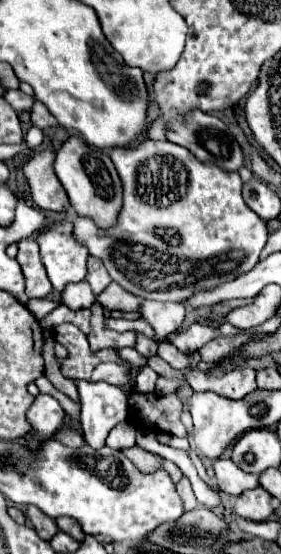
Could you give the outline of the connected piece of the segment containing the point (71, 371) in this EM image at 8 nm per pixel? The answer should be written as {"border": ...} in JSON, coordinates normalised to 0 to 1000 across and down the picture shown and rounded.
{"border":[[[231,583],[189,594],[196,616],[210,616],[238,630],[238,644],[217,652],[217,673],[246,684],[324,684],[324,673],[338,659],[352,655],[423,655],[452,670],[466,670],[466,655],[438,652],[416,637],[416,630],[359,630],[324,634],[310,605],[288,601],[267,587]]]}

